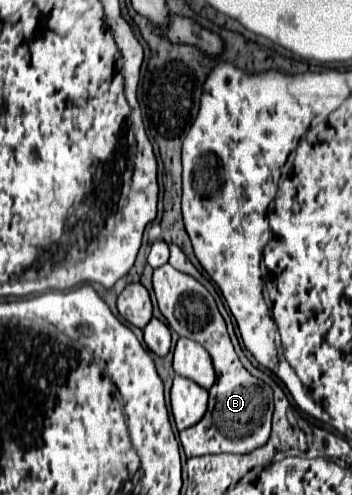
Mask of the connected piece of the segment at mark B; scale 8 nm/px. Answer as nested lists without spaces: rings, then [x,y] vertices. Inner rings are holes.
[[[169,263],[155,269],[153,291],[159,311],[169,321],[169,327],[181,337],[201,343],[209,351],[217,375],[217,381],[209,391],[209,409],[205,417],[197,425],[179,433],[185,455],[197,457],[207,453],[251,453],[253,449],[263,447],[271,433],[273,391],[267,383],[255,379],[241,365],[213,295],[197,279],[173,269]]]

